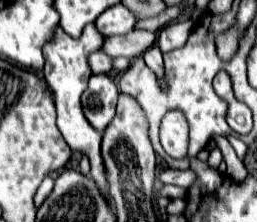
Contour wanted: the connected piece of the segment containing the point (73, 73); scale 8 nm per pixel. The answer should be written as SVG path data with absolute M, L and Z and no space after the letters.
M94 23L88 25L86 31L82 31L82 35L78 39L68 37L68 33L64 33L64 29L56 27L52 39L44 45L44 59L46 59L44 79L54 93L54 103L56 103L56 111L58 111L58 129L60 129L62 137L66 139L70 149L78 149L82 155L86 155L90 159L90 165L92 165L90 175L104 189L104 195L110 199L108 181L104 177L104 165L102 165L102 157L100 157L100 133L96 129L92 129L92 125L88 125L88 121L84 121L84 113L82 113L82 105L80 105L80 95L84 93L88 79L92 75L88 57L90 57L90 53L102 49L102 45L104 45L104 35L96 29Z

